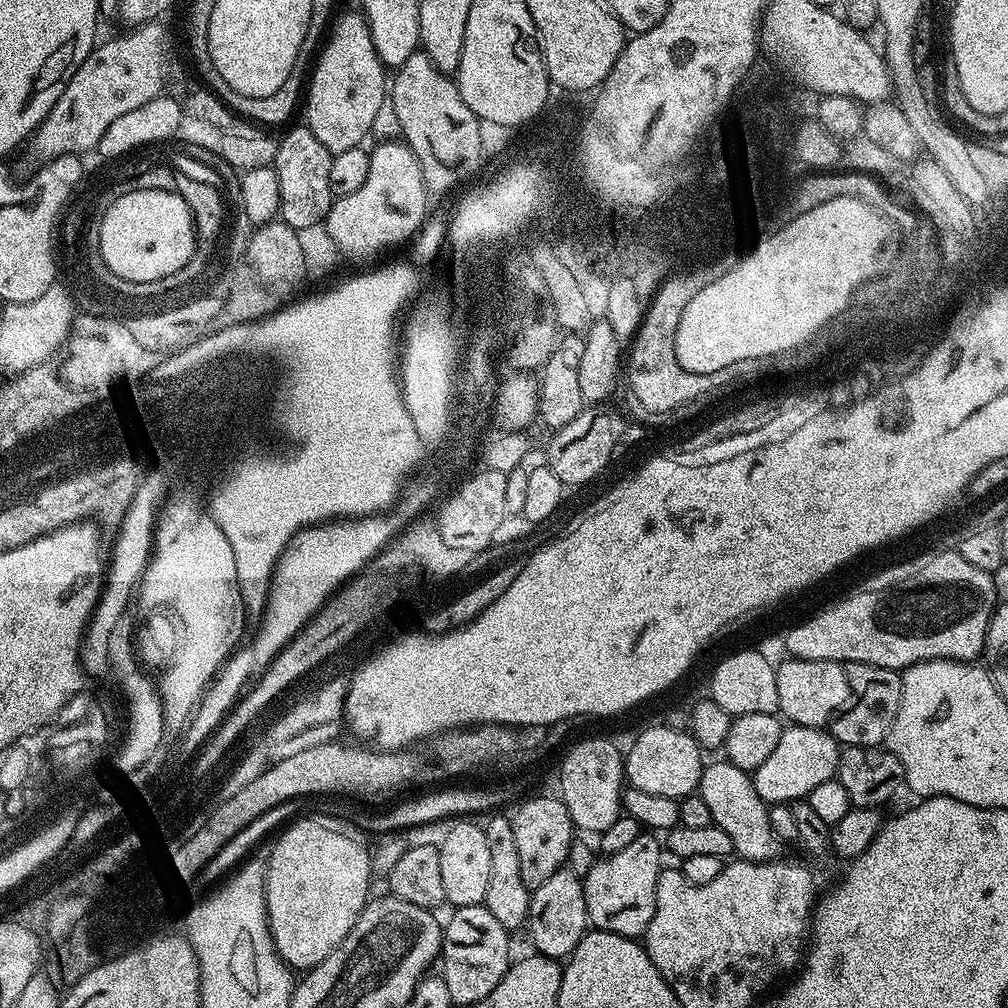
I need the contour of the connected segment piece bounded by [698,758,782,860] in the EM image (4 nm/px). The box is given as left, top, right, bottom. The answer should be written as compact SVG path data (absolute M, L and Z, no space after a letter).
M720 758L717 764L709 763L705 767L704 773L700 775L698 795L702 798L702 802L706 802L706 807L709 808L712 815L712 822L722 830L726 830L726 834L730 834L732 851L739 859L774 860L781 855L782 842L774 834L774 830L770 826L769 805L765 804L764 799L758 794L749 773L743 772L741 768L734 766L728 759Z

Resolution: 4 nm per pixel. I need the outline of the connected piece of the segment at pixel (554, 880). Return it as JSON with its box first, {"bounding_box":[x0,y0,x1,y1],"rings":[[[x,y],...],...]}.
{"bounding_box":[526,868,589,958],"rings":[[[559,868],[542,886],[531,889],[532,901],[528,911],[528,923],[526,933],[532,939],[532,944],[541,956],[553,958],[567,958],[578,946],[585,932],[589,931],[588,911],[586,910],[586,898],[584,897],[584,881],[570,868]]]}

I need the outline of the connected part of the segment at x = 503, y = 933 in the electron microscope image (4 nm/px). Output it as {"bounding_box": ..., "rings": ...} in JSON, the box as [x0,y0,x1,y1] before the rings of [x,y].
{"bounding_box":[442,904,510,1006],"rings":[[[483,904],[456,908],[448,924],[443,925],[444,942],[442,945],[442,975],[446,982],[446,990],[450,990],[453,1005],[468,1004],[475,1006],[479,1000],[486,998],[498,982],[508,972],[508,940],[510,933],[504,929],[502,922],[490,914]]]}

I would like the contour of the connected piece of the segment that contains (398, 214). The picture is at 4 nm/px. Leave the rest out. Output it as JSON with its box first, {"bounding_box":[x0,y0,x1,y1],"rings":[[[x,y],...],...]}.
{"bounding_box":[326,139,423,260],"rings":[[[399,139],[389,144],[380,144],[370,152],[370,174],[366,174],[366,182],[354,194],[335,197],[332,209],[328,212],[326,229],[336,244],[336,250],[341,257],[349,256],[352,260],[364,260],[383,248],[396,248],[399,244],[407,245],[421,231],[419,218],[423,212],[423,192],[420,181],[422,170],[418,166],[418,158],[408,149],[408,145]]]}

